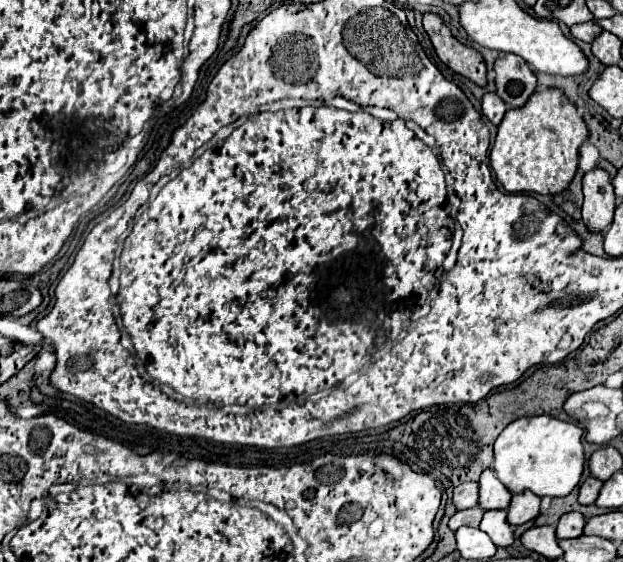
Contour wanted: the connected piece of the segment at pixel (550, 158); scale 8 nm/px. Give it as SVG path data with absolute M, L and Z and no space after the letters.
M546 88L532 94L526 106L506 112L490 152L490 166L508 192L560 194L570 186L576 174L580 146L588 140L588 134L584 118L564 92Z

